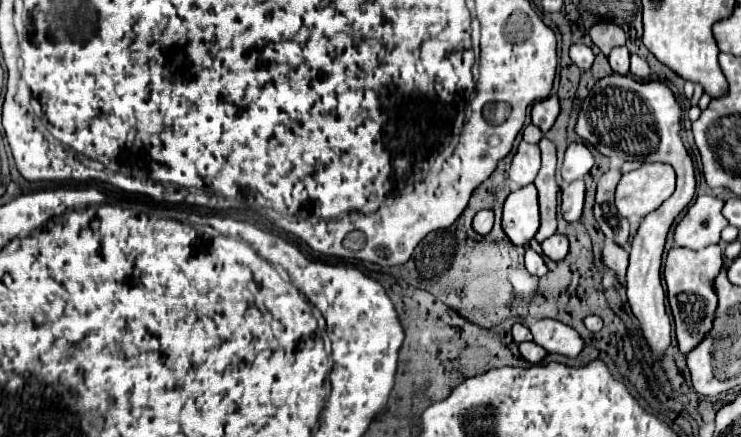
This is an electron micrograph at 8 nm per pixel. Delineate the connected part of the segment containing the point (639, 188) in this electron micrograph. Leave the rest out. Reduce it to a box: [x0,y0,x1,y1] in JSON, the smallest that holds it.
[615,163,675,217]

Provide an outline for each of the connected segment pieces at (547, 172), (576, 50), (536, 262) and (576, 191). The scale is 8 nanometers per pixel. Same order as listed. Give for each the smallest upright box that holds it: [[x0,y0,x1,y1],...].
[[535,139,557,243],[571,45,595,71],[525,249,549,277],[561,181,585,221]]

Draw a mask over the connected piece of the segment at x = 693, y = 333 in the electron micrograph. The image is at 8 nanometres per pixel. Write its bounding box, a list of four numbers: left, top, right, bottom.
[665,247,723,353]

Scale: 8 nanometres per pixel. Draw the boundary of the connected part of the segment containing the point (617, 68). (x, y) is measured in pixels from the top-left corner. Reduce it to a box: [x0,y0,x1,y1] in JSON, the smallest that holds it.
[609,47,629,75]

